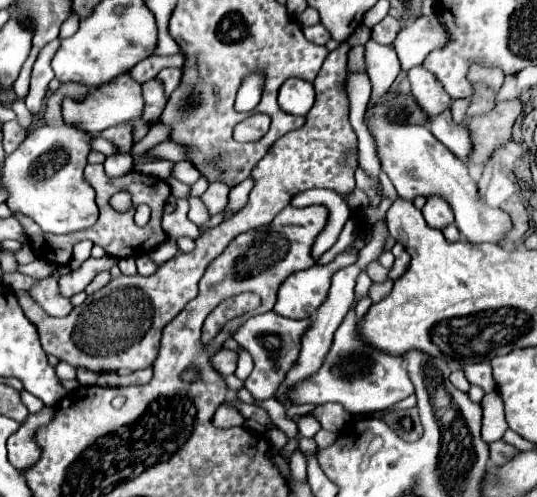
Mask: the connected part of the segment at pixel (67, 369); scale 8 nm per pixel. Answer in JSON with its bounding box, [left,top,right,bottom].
[55,360,76,380]

